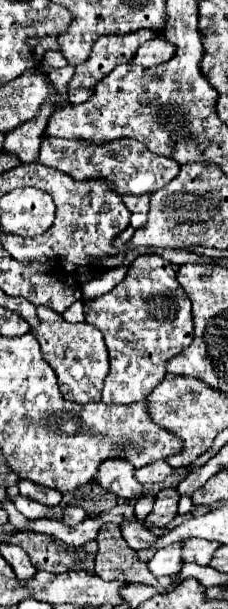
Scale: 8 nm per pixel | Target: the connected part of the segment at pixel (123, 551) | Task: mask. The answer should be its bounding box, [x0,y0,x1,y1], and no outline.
[97,524,173,592]

